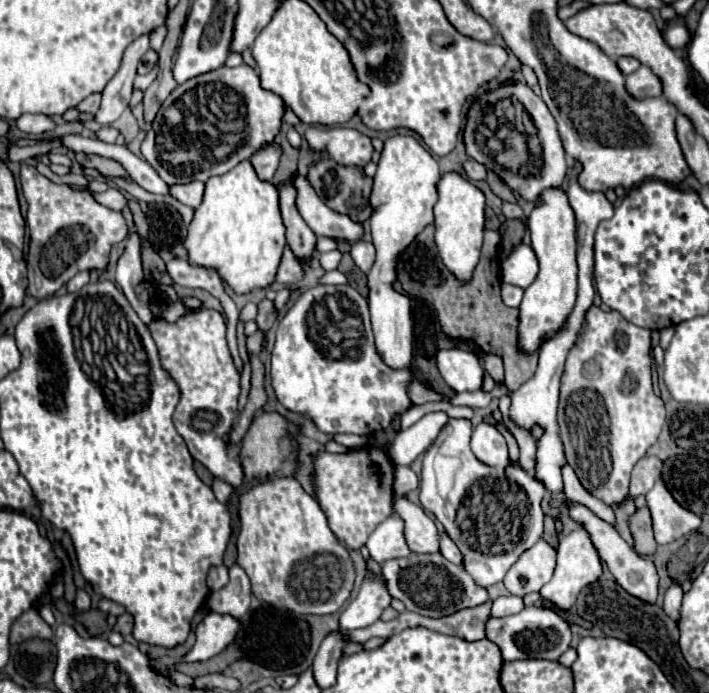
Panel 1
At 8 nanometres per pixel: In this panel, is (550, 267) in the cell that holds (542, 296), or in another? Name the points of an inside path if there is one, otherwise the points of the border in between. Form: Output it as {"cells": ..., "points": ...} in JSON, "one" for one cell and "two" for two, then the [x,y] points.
{"cells":"one","points":[[554,284]]}

